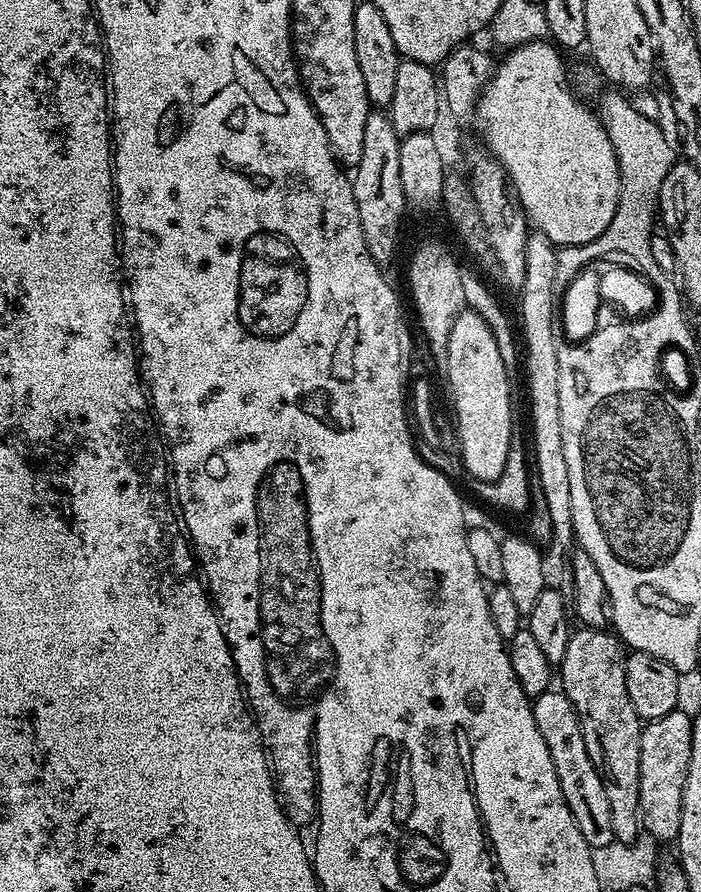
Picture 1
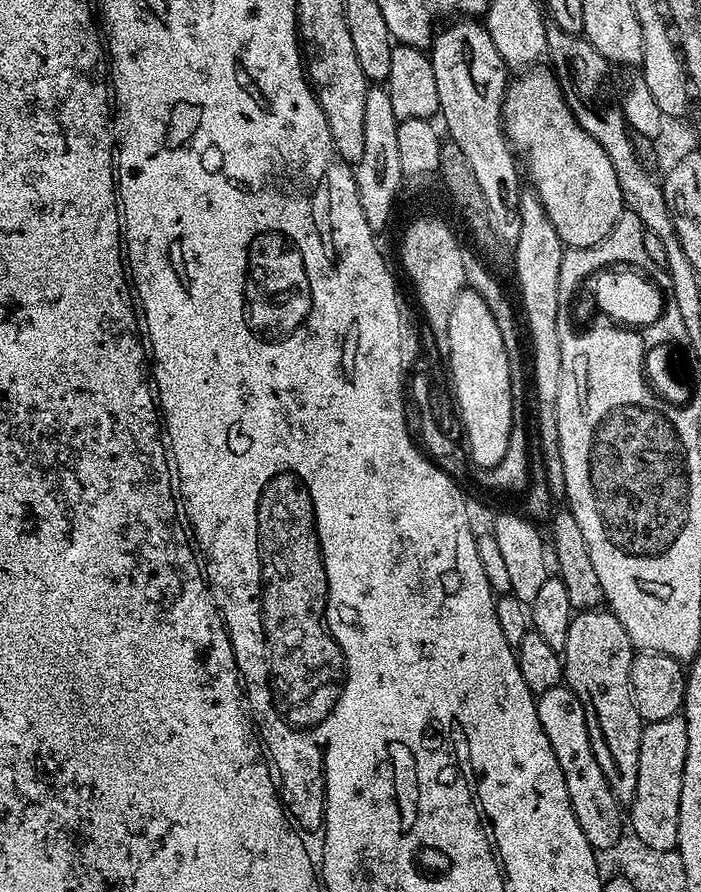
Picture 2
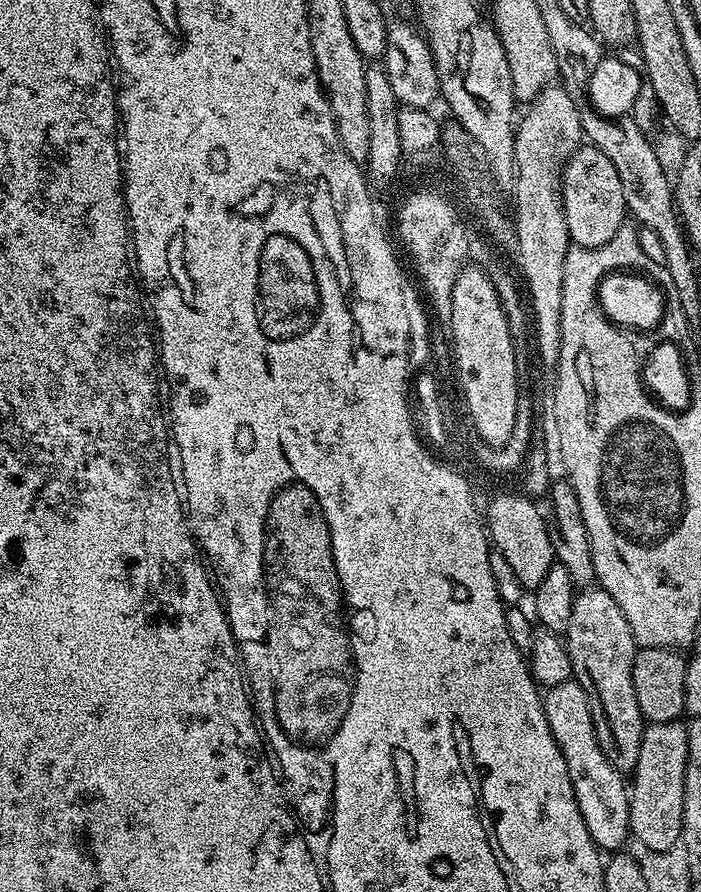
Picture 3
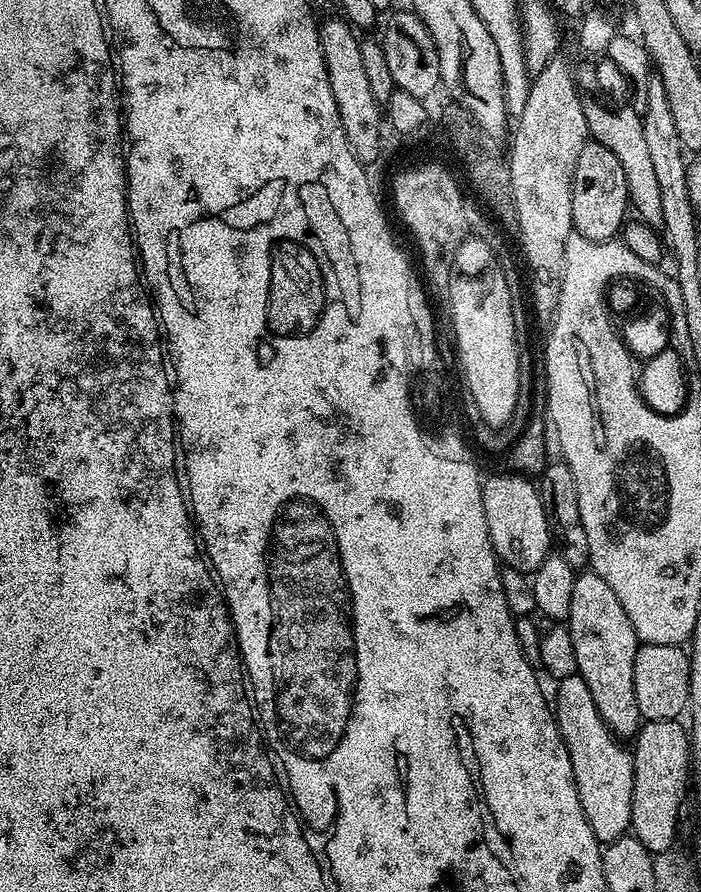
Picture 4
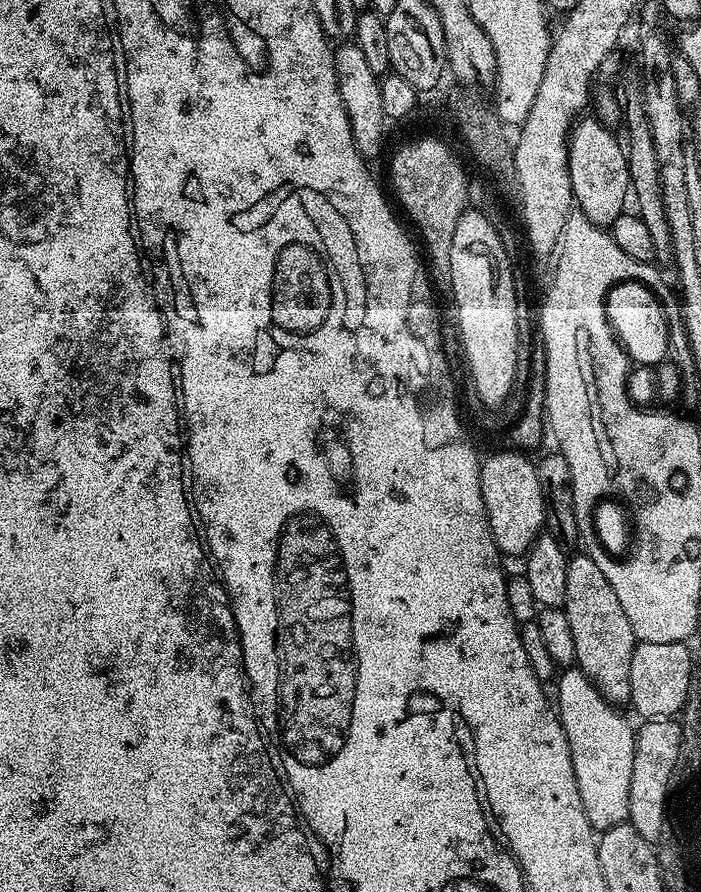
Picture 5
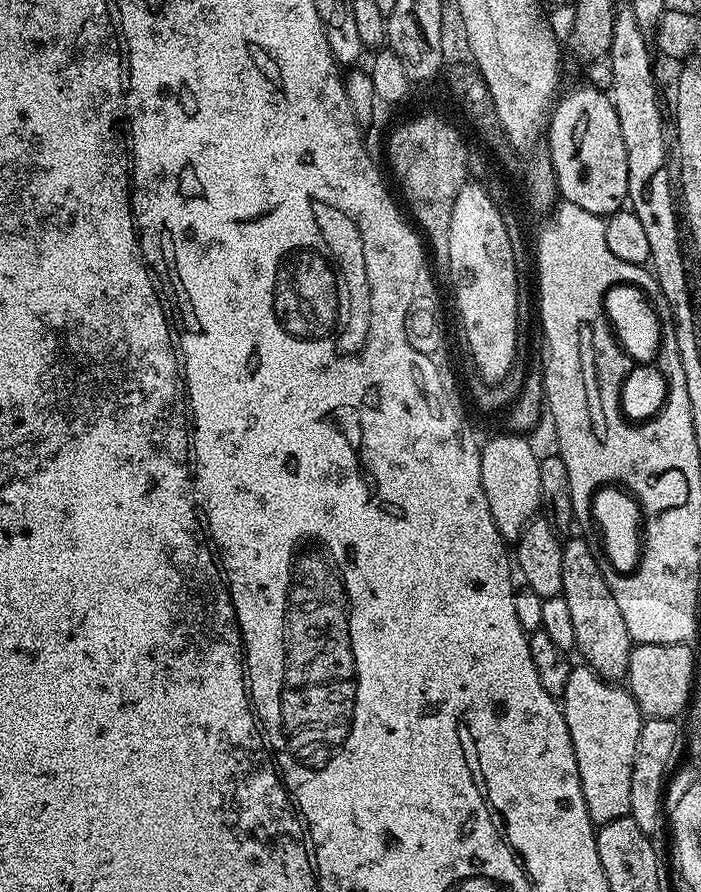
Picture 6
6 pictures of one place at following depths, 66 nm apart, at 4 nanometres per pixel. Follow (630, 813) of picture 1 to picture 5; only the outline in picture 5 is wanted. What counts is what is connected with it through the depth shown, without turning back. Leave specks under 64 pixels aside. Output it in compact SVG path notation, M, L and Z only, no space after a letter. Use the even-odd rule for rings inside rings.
M587 554L569 555L566 566L566 598L564 613L570 618L574 633L576 664L587 674L590 682L613 706L624 706L632 699L630 694L630 658L637 646L636 635L618 602L618 594L606 582L606 574L598 570L598 562Z

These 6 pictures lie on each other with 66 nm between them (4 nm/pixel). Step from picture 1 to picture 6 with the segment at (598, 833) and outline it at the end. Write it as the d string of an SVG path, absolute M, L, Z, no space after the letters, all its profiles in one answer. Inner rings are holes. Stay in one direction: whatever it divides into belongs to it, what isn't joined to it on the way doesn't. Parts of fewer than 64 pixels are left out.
M587 666L572 668L570 678L566 681L566 690L562 697L562 711L566 730L570 730L570 742L574 746L574 758L578 762L578 778L582 782L582 794L586 798L586 810L593 825L609 824L618 818L629 815L630 778L634 774L636 743L640 737L642 717L640 708L634 702L627 687L611 680L603 680L593 668Z

